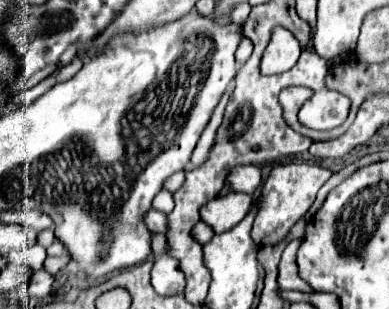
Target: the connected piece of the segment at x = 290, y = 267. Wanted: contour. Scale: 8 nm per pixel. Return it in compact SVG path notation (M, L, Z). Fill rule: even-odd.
M294 239L286 245L280 261L280 273L278 273L278 283L284 291L296 289L296 291L308 291L308 283L298 277L298 265L296 265L296 253L298 247L302 245L302 239Z

